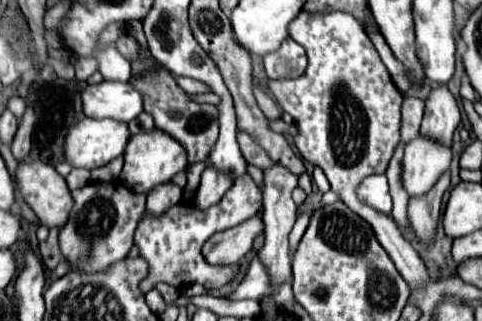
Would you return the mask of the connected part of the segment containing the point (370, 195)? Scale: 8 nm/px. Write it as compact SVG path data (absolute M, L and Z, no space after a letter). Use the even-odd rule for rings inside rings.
M376 174L362 180L362 186L358 188L358 196L368 206L374 206L376 210L382 210L386 214L392 212L392 196L388 190L388 178L386 174Z

